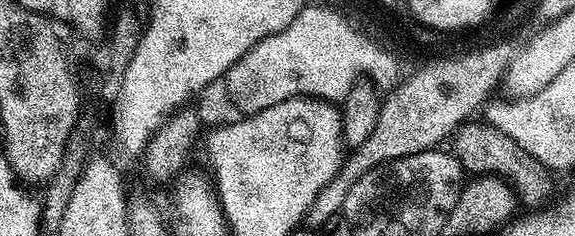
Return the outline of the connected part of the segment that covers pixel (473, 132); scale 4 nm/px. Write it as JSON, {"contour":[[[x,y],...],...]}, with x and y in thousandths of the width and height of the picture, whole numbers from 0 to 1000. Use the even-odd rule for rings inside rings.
{"contour":[[[812,517],[797,547],[786,593],[786,640],[803,695],[805,733],[819,750],[852,746],[864,750],[890,788],[896,835],[917,864],[922,890],[936,890],[941,869],[963,814],[963,763],[955,712],[950,712],[937,678],[925,669],[918,636],[897,619],[890,585],[883,585],[875,559],[847,534],[843,521]]]}

